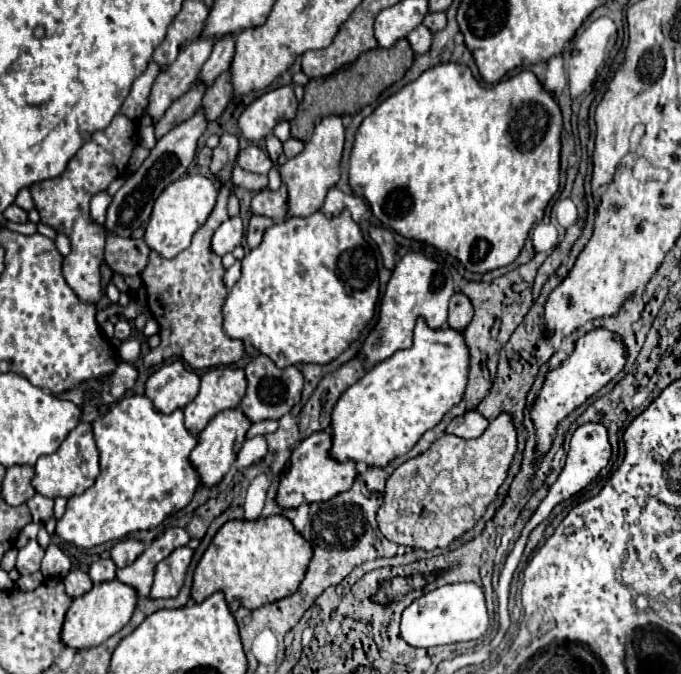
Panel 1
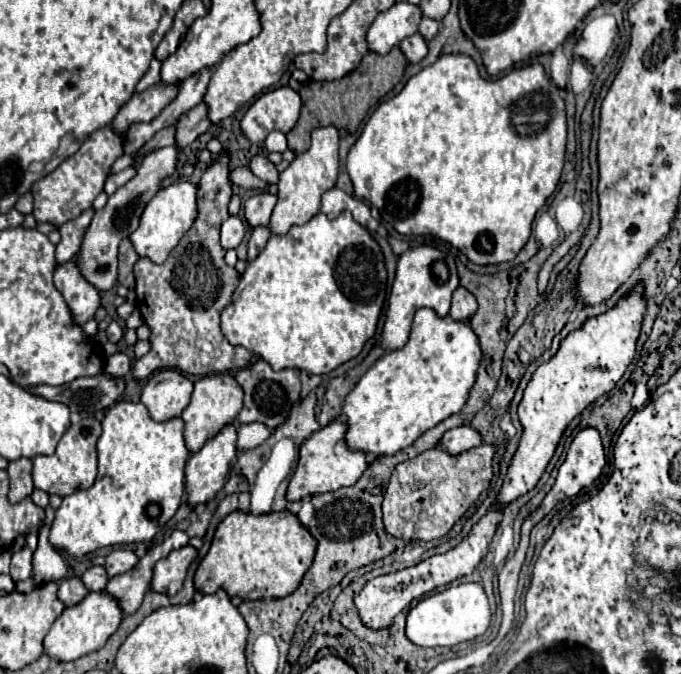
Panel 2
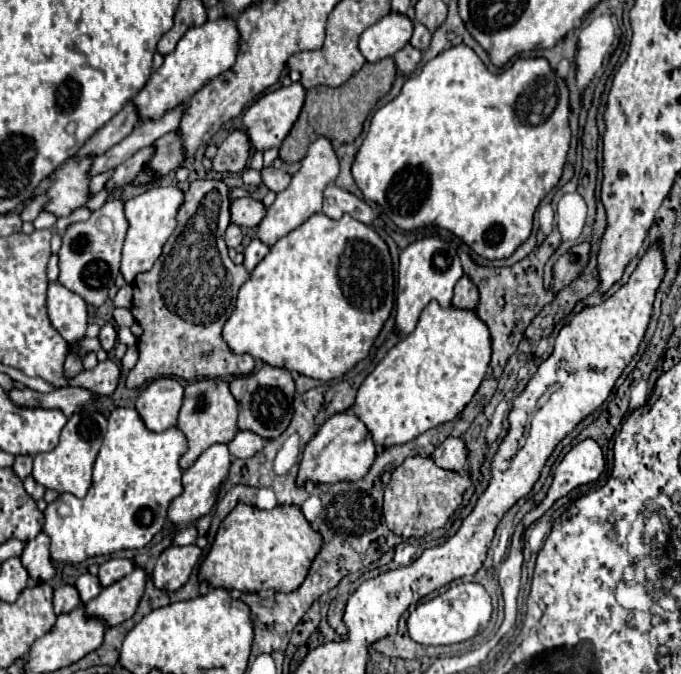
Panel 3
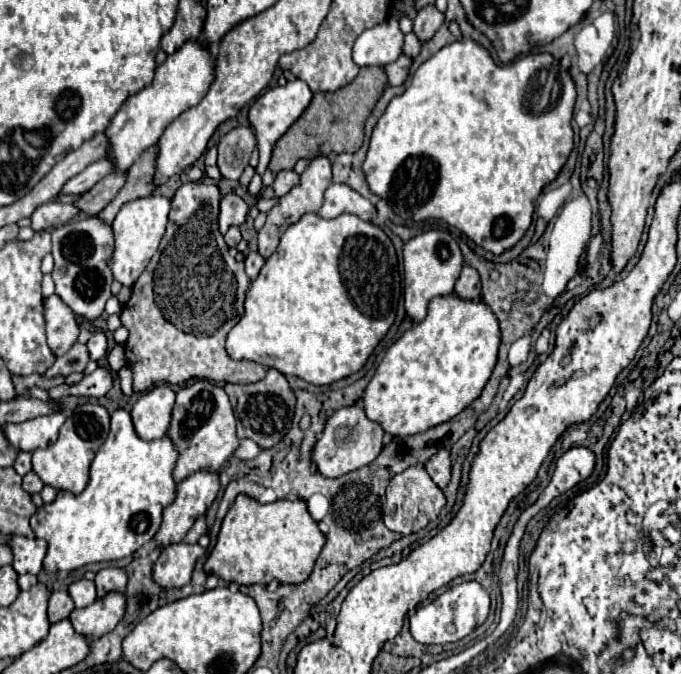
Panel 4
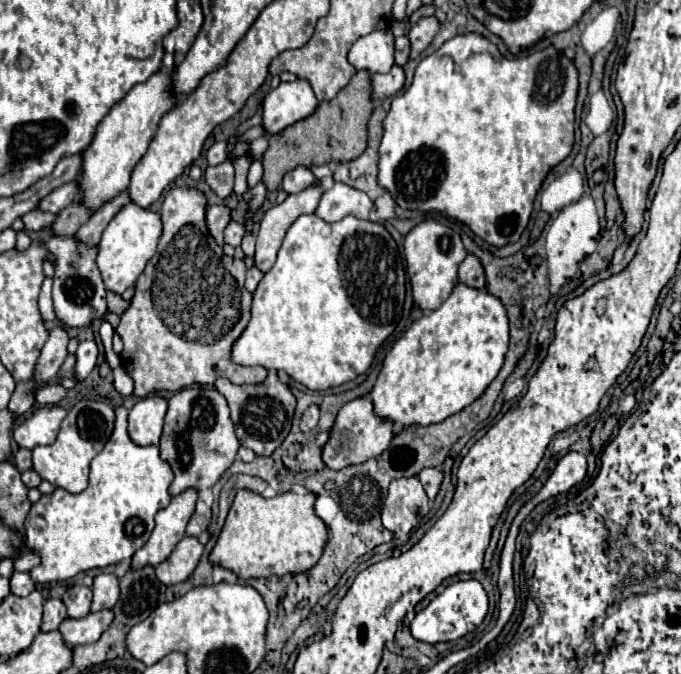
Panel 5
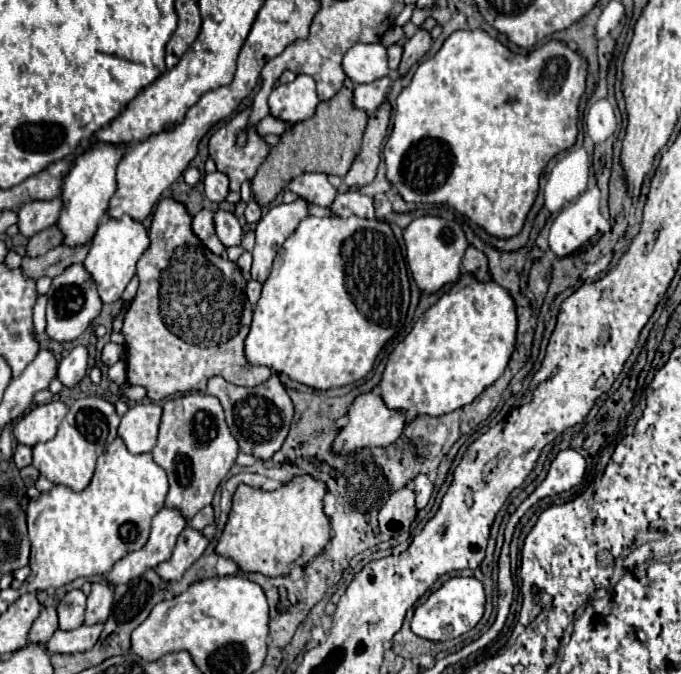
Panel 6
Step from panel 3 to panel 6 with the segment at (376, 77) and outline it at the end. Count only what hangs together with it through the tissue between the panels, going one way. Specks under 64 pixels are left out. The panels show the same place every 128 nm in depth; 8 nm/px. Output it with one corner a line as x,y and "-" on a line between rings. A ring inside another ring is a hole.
344,80
340,92
334,98
330,98
328,112
326,102
320,102
312,118
294,124
294,128
282,134
280,144
272,148
264,164
258,168
258,174
252,178
252,198
258,202
260,208
266,208
288,186
288,182
300,176
302,172
346,176
356,154
360,152
362,134
368,124
366,112
354,108
352,104
352,90
354,84
350,80

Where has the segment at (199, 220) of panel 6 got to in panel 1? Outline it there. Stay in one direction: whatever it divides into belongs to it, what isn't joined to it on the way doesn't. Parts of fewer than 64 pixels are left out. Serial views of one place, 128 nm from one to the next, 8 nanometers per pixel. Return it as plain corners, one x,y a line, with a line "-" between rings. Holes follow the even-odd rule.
280,186
276,192
272,190
262,190
258,192
252,202
250,202
250,210
252,214
258,214
258,216
268,216
272,218
274,222
282,222
284,216
286,216
286,210
288,210
288,192
284,186

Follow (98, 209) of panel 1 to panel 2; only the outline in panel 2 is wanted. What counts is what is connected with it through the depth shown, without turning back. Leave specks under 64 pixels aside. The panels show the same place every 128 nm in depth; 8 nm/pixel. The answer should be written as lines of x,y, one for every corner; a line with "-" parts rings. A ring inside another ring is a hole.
68,222
68,224
60,226
58,232
60,232
62,240
56,246
56,262
58,262
58,266
66,264
76,254
86,228
88,228
88,222

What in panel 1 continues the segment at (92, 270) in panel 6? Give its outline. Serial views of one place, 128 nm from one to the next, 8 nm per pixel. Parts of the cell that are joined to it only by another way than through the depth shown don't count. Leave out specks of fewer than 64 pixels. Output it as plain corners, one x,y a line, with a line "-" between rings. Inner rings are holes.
184,176
172,182
154,202
150,222
144,232
144,242
162,258
172,258
190,246
192,234
206,222
218,196
218,184
206,176

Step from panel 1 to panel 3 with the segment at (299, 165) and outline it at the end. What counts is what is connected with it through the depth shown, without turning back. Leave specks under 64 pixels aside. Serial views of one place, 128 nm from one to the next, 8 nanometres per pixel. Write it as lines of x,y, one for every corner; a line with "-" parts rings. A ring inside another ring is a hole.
318,138
310,148
306,158
302,160
300,172
292,176
290,186
280,192
274,200
274,204
268,208
264,220
258,224
258,238
264,240
264,244
274,246
280,238
284,238
288,232
298,228
302,222
306,222
312,214
322,210
322,192
328,184
332,184
338,176
338,158
334,154
332,142
328,138

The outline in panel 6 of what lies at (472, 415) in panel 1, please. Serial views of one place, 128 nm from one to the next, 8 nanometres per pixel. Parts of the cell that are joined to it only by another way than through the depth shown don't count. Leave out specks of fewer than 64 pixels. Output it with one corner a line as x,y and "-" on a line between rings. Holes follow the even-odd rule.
424,474
414,478
414,496
416,496
416,508
424,508
432,494
432,480

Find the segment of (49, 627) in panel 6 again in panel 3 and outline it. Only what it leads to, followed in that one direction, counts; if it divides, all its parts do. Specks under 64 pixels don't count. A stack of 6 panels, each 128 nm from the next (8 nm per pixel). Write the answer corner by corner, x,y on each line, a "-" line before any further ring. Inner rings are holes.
58,586
54,590
54,600
52,602
54,602
54,612
56,614
72,612
74,608
78,608
82,604
74,586

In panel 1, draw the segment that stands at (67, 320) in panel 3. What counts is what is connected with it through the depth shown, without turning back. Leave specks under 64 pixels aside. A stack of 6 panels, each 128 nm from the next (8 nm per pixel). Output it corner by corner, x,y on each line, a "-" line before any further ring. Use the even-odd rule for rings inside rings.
116,114
108,128
92,134
92,138
76,152
76,156
68,162
66,170
60,176
30,186
40,222
54,228
56,232
66,234
72,240
72,252
62,262
62,276
66,284
76,292
76,296
80,296
80,300
84,300
86,304
98,304
98,300
102,298
100,264
104,260
106,242
104,228
96,226
90,220
90,198
104,192
116,176
126,172
128,158
138,146
138,140
138,124
124,114

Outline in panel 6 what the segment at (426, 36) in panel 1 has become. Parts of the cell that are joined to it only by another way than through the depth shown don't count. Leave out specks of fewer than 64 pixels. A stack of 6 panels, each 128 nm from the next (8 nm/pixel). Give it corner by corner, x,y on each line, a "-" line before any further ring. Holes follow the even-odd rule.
380,78
374,80
370,84
358,84
354,88
354,106
364,110
364,112
372,112
374,108
378,108
384,102
384,96
390,92
392,88
392,80
390,78

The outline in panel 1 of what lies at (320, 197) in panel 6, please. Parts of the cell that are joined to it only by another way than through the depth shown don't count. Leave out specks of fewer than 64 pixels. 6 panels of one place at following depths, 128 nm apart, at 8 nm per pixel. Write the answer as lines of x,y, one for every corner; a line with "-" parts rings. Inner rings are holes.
248,146
244,152
240,152
236,158
236,164
240,168
244,168
248,172
256,172
256,174
268,174
272,168
272,160
258,146

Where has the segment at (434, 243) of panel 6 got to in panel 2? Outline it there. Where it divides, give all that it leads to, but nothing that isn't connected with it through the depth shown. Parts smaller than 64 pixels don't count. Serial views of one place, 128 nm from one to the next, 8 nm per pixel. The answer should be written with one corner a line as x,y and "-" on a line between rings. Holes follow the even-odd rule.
418,246
418,248
406,250
398,258
396,278
392,284
392,294
388,298
388,312
386,312
386,322
382,330
382,348
390,352
406,344
412,318
418,308
432,308
436,310
438,316
448,316
450,298
452,298
452,292
458,288
458,284
460,284
460,278
456,272
456,262
450,254
444,254
434,246

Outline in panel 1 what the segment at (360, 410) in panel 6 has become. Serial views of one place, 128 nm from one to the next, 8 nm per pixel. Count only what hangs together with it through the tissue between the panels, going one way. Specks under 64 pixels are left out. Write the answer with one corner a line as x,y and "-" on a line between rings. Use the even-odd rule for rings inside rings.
328,430
314,432
312,436
304,438
298,448
292,452
290,462
286,472
280,478
280,488
278,488
278,504
282,508
298,508
302,502
322,502
330,500
340,492
350,490
352,482
356,480
356,462
338,462
330,456
330,446
332,446
332,434

